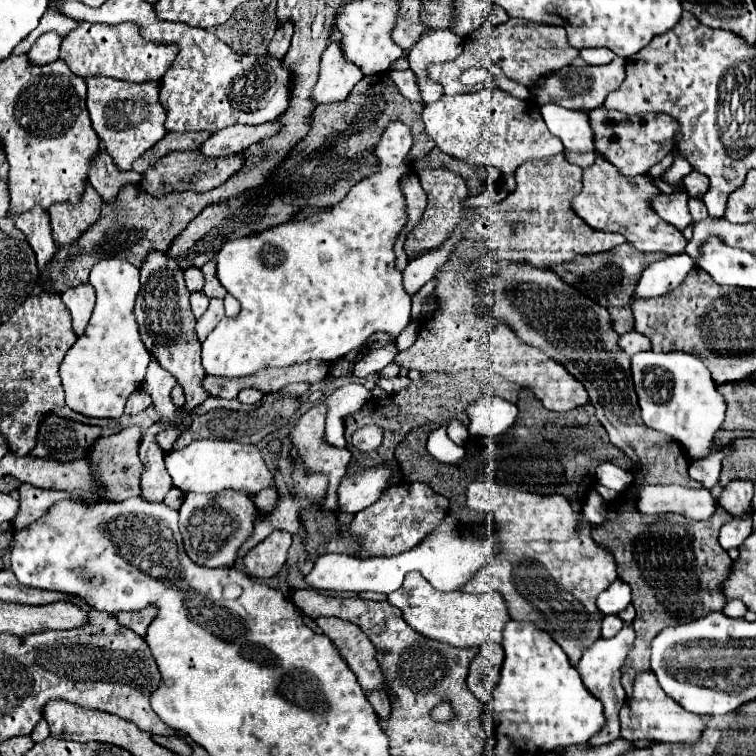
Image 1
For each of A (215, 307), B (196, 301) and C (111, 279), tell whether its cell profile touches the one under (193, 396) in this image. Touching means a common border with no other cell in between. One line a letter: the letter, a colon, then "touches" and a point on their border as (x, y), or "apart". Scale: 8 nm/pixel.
A: touches (196, 332)
B: touches (191, 307)
C: touches (135, 317)

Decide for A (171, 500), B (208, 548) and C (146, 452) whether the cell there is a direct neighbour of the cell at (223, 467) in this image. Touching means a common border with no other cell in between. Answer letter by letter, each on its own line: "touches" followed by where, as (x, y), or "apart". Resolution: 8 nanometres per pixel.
A: touches (180, 489)
B: touches (221, 490)
C: touches (167, 471)

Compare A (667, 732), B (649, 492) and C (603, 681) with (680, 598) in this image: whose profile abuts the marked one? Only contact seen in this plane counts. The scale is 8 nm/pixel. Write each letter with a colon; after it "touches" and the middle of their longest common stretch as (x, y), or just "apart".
A: touches (635, 679)
B: touches (671, 512)
C: touches (626, 660)

